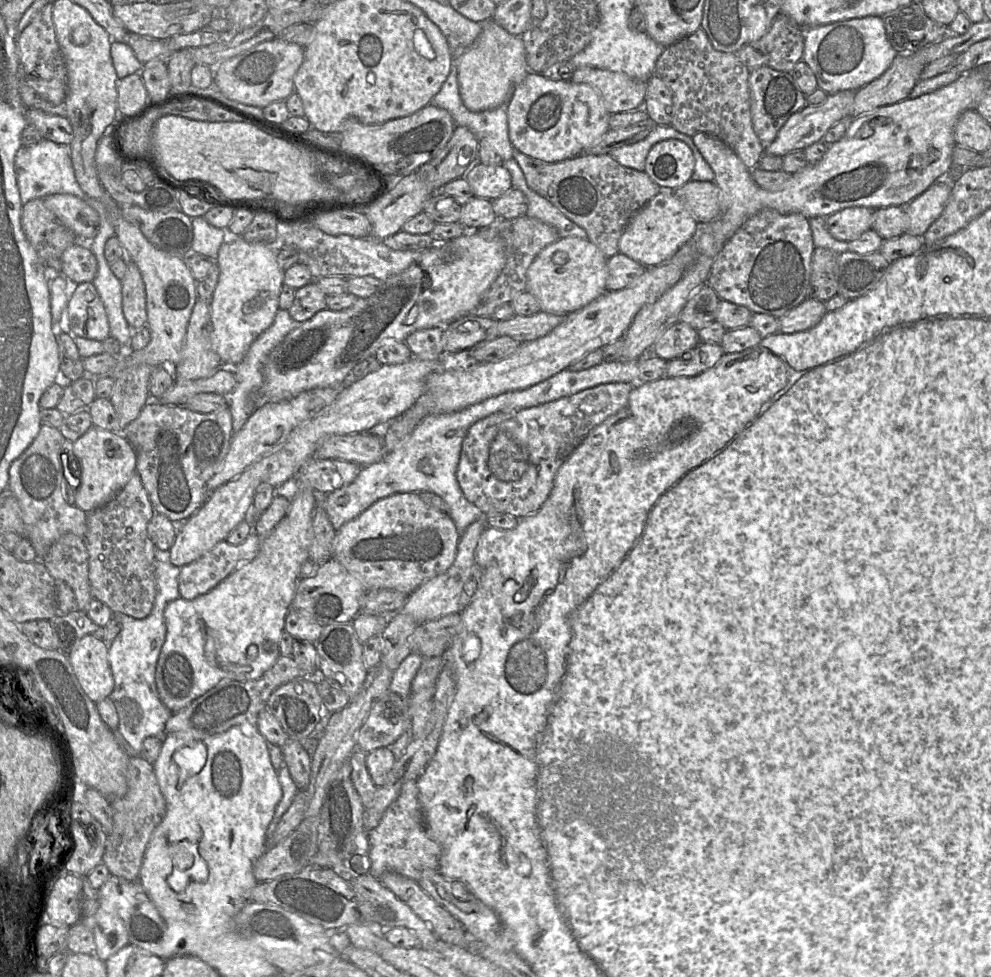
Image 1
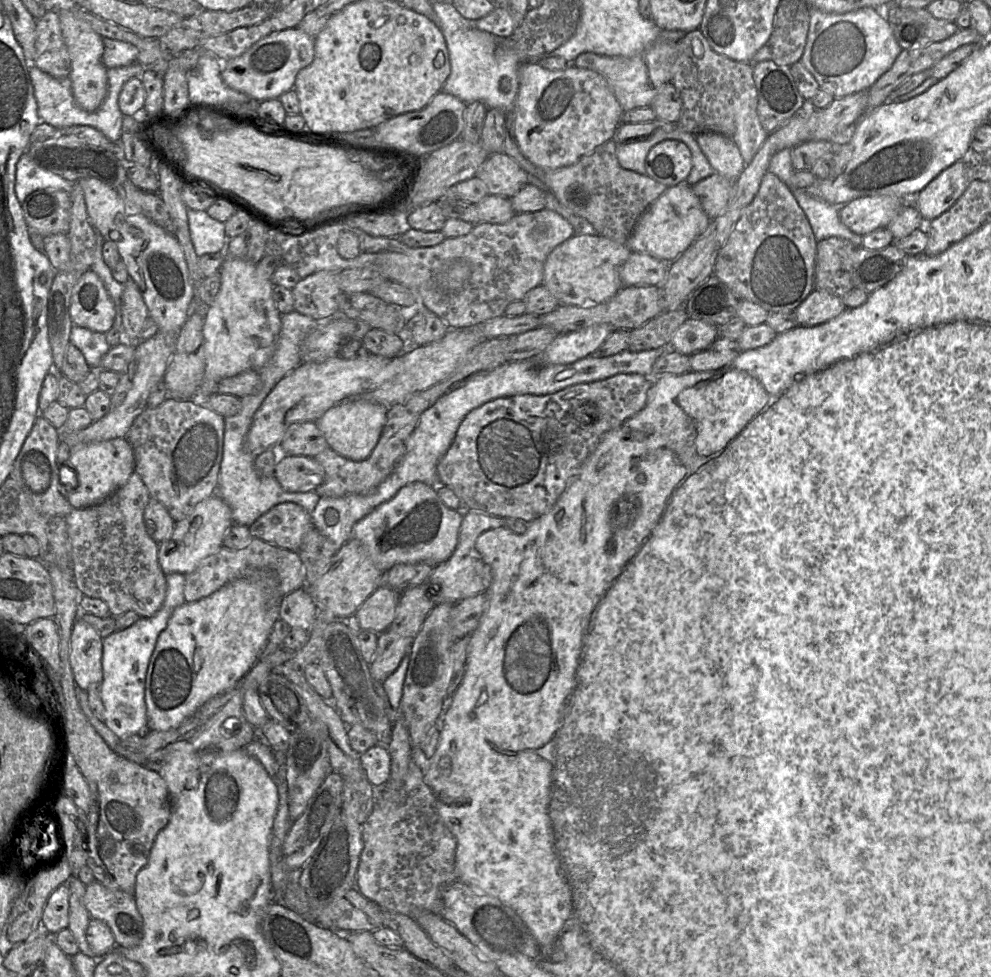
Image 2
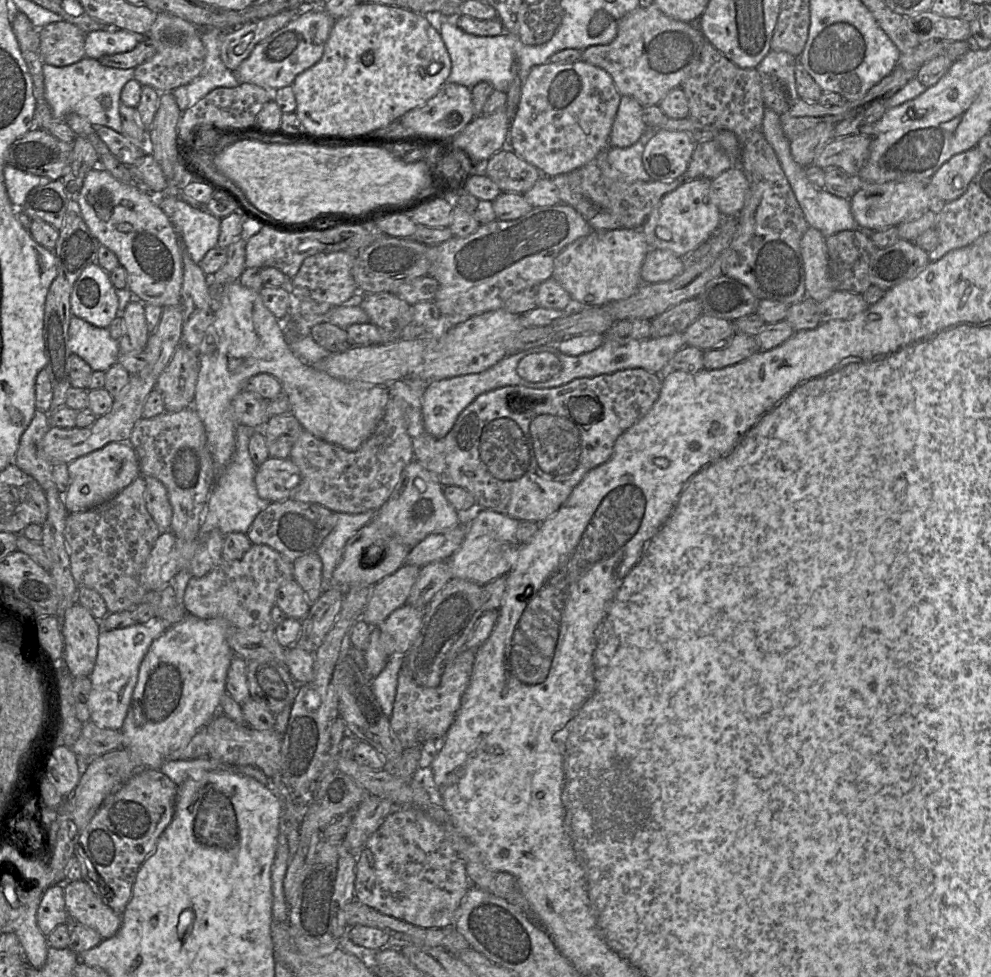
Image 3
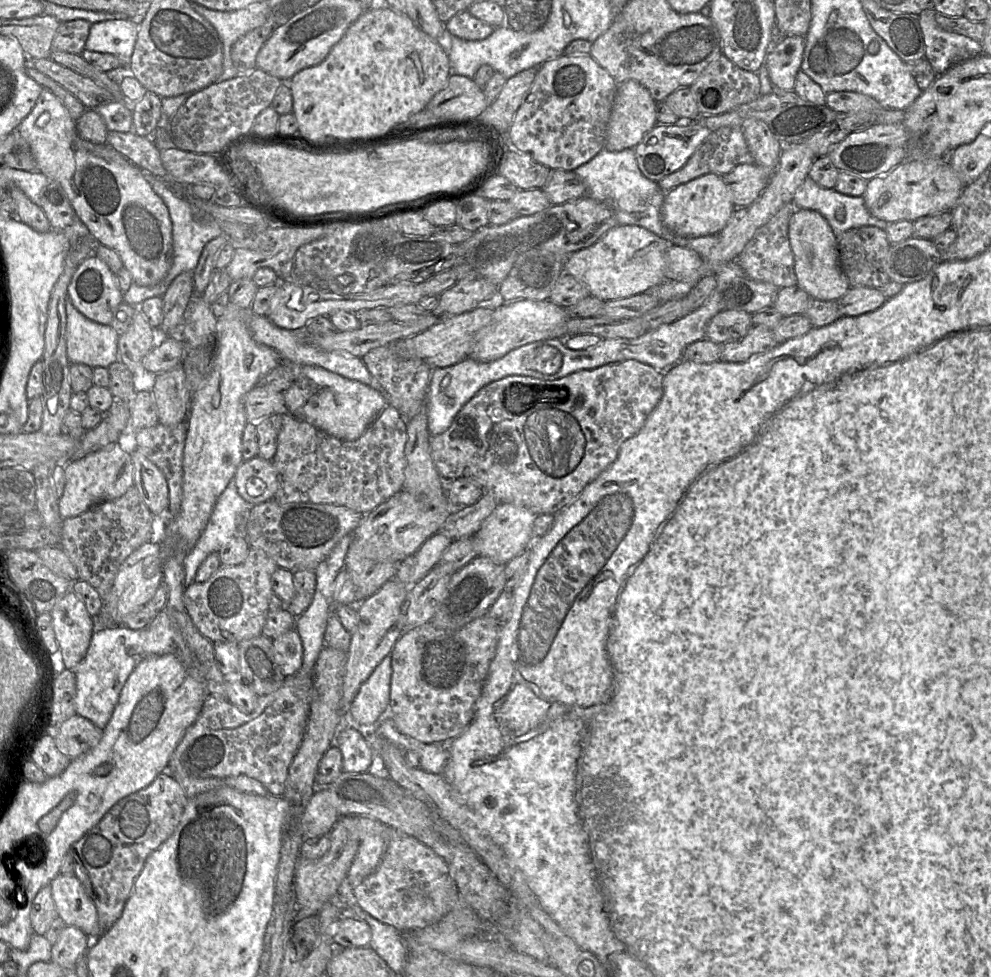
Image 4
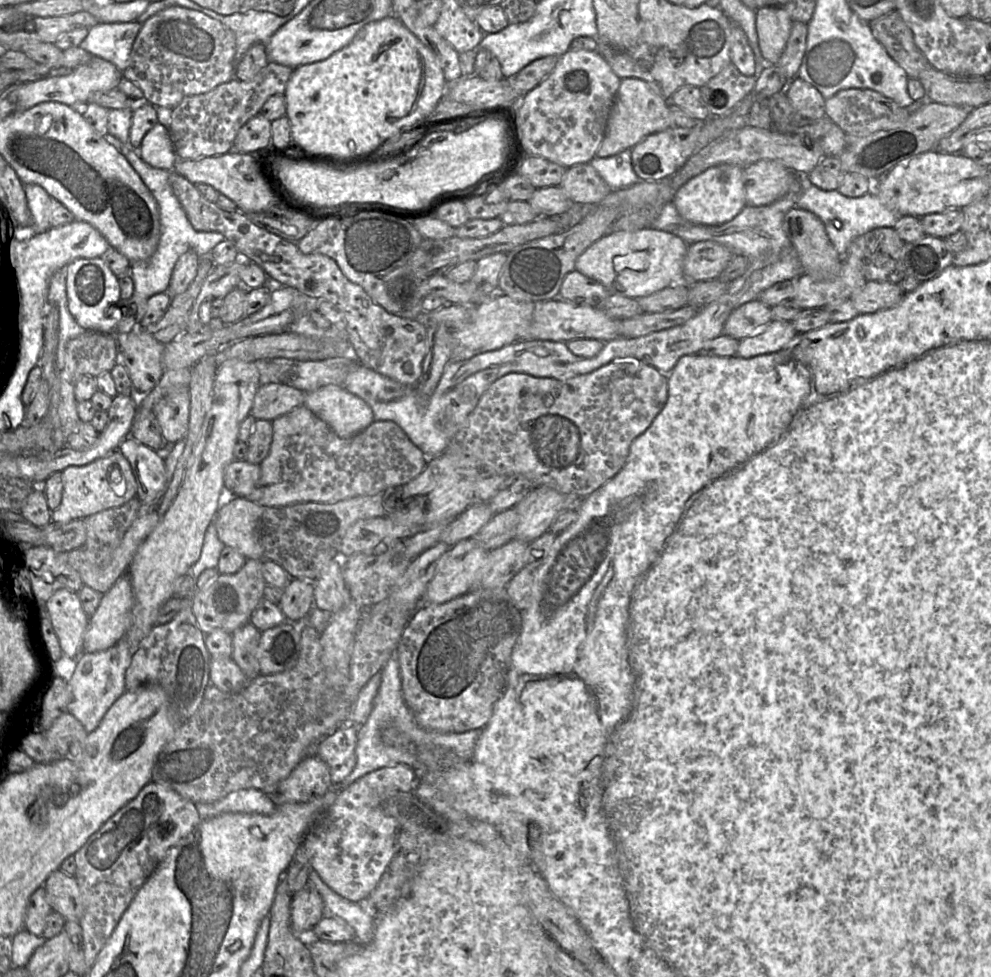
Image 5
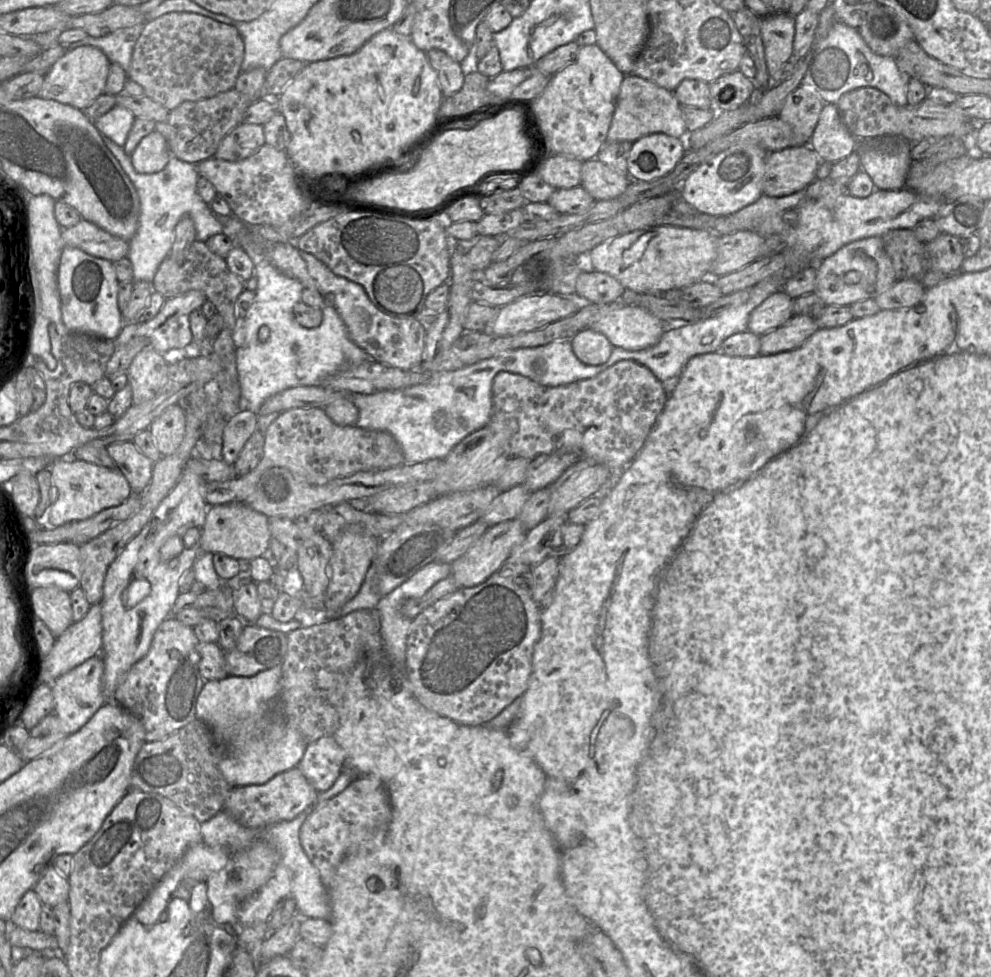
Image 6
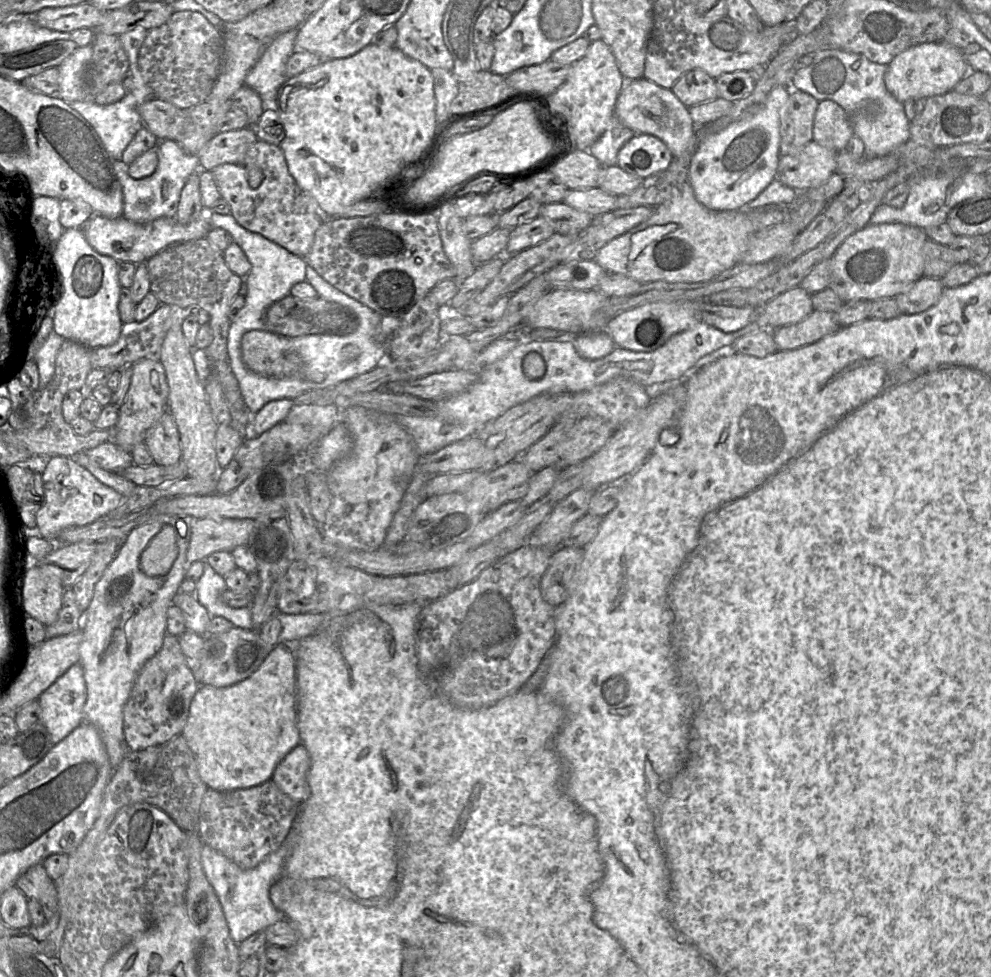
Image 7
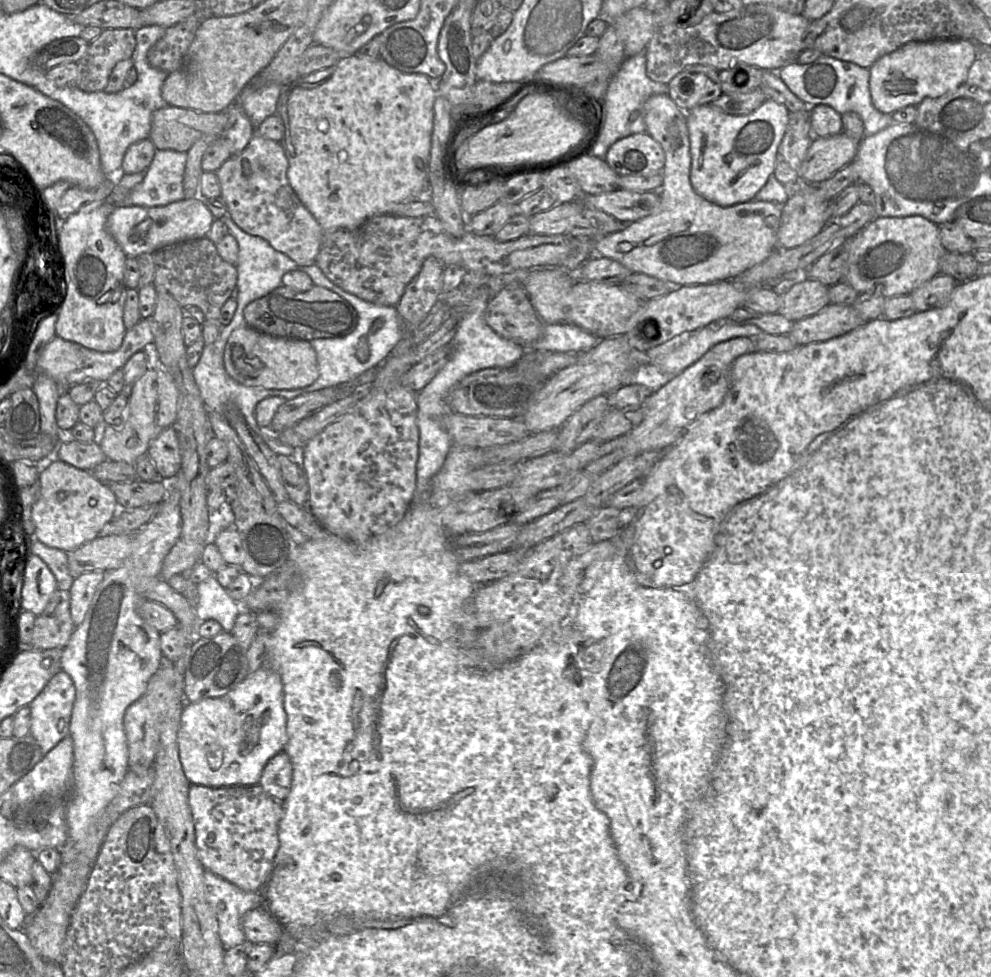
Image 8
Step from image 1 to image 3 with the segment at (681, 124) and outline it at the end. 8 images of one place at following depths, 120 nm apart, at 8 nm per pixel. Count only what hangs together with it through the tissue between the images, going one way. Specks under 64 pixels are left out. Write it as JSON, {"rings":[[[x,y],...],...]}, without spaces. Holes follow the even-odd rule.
{"rings":[[[705,41],[701,50],[700,62],[690,76],[680,86],[688,100],[689,117],[719,130],[733,132],[742,142],[752,133],[762,130],[764,101],[762,86],[756,68],[740,68],[718,51],[709,41]]]}

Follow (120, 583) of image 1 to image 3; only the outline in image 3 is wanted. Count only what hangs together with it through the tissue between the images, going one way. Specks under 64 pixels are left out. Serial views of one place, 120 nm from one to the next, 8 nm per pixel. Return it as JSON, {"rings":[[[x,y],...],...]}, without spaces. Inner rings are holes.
{"rings":[[[138,476],[129,486],[106,502],[82,512],[69,513],[66,518],[64,537],[69,551],[71,573],[78,587],[87,587],[98,592],[104,599],[109,613],[131,610],[142,603],[151,604],[157,618],[162,619],[169,627],[179,623],[188,615],[184,605],[178,603],[173,585],[148,591],[139,582],[139,573],[155,541],[161,535],[159,527],[146,508],[144,493],[144,478]]]}

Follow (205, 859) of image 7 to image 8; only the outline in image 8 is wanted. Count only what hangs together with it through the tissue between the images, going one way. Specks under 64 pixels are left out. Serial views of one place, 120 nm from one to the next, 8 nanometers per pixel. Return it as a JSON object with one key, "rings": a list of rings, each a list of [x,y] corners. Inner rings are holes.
{"rings":[[[204,870],[206,897],[212,906],[217,922],[219,937],[225,950],[246,941],[241,926],[243,915],[262,907],[259,891],[244,891],[229,881]]]}

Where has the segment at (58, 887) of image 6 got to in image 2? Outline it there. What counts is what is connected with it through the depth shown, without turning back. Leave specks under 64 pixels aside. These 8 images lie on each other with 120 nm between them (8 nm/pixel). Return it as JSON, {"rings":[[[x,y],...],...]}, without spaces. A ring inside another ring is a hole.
{"rings":[[[95,881],[86,886],[84,905],[92,919],[99,919],[109,926],[116,946],[131,948],[142,941],[143,918],[134,895],[109,889]]]}

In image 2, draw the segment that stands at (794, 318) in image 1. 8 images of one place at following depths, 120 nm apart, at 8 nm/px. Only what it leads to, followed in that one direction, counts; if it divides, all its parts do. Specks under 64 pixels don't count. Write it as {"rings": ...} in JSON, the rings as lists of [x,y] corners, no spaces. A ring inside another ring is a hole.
{"rings":[[[814,289],[796,308],[799,326],[812,327],[828,322],[846,310],[841,297]]]}

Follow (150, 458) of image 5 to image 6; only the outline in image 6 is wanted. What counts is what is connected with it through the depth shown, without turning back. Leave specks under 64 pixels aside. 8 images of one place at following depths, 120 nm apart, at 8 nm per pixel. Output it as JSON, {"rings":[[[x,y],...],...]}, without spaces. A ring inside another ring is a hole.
{"rings":[[[131,440],[114,442],[107,447],[107,452],[115,466],[126,477],[132,491],[142,494],[152,479],[155,463]]]}

